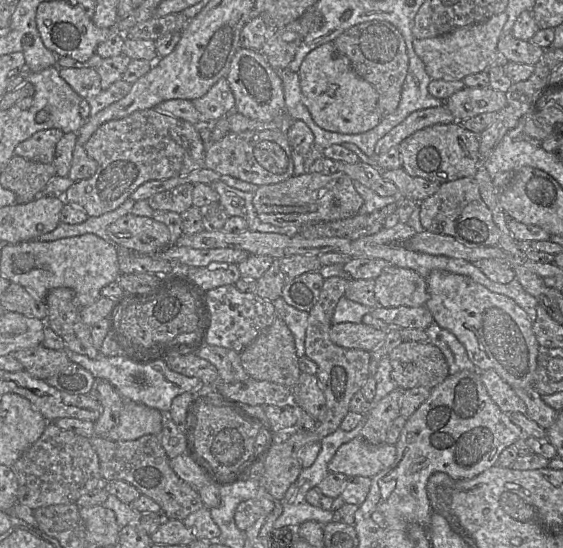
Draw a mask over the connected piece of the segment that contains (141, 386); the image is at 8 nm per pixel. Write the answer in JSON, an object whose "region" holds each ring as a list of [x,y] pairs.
{"region":[[[65,350],[71,362],[87,369],[96,380],[108,381],[126,400],[144,404],[162,413],[168,413],[172,400],[177,395],[190,392],[202,385],[196,377],[188,377],[171,370],[162,357],[139,360],[122,350],[122,356],[107,357],[100,355],[96,359],[91,359],[85,355]]]}

